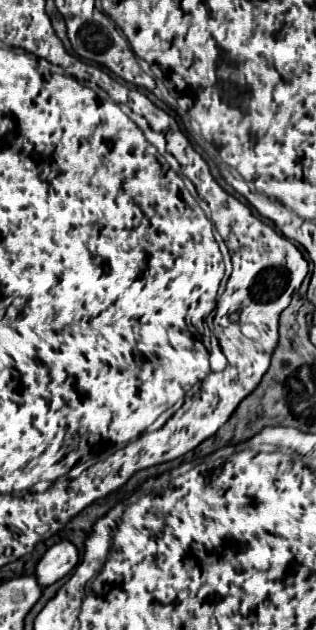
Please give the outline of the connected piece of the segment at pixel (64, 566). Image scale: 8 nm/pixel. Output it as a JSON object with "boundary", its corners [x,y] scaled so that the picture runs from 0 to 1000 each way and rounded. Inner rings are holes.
{"boundary":[[[222,857],[165,863],[114,898],[114,914],[133,930],[158,930],[203,917],[247,892],[247,876]]]}

